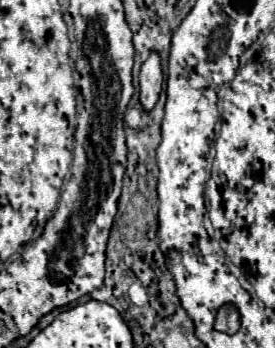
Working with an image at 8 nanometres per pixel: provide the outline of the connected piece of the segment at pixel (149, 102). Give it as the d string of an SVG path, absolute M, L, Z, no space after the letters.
M151 52L149 58L141 66L139 74L139 102L145 112L151 112L157 104L159 92L163 86L163 72L161 72L161 60L157 52Z

